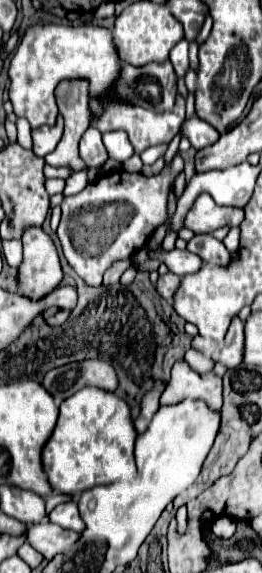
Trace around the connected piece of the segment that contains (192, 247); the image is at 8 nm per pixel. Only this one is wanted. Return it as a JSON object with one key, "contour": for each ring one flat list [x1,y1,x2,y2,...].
{"contour":[[195,235,188,241,187,250,197,254,205,263,229,265,229,251,213,235]]}

